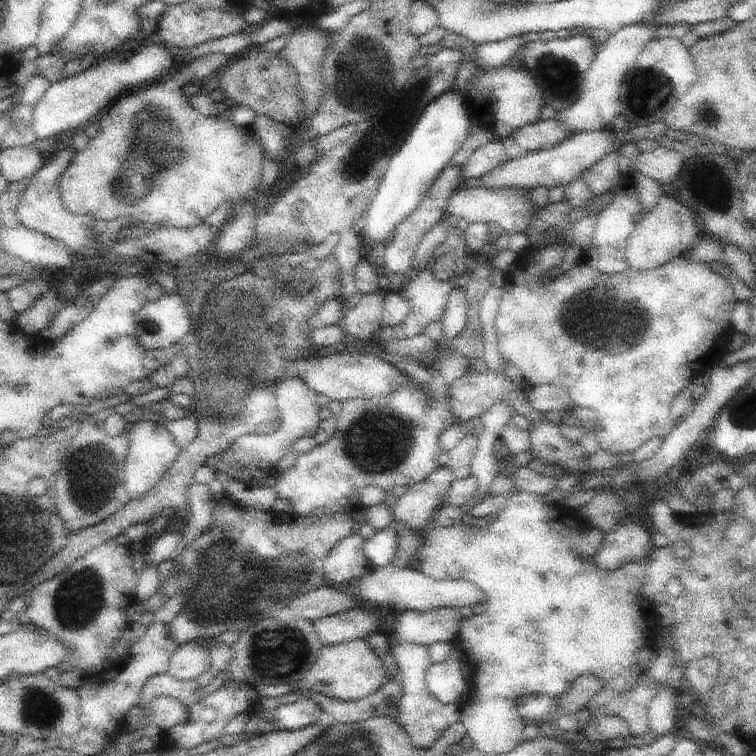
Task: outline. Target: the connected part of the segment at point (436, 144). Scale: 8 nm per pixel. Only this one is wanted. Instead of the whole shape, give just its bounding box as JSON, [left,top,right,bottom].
[361,90,475,246]

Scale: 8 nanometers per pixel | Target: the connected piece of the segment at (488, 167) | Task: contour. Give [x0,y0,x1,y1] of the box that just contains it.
[463,140,507,180]

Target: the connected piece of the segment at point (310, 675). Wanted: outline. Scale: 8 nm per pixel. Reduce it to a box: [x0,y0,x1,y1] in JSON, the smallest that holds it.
[295,640,391,702]

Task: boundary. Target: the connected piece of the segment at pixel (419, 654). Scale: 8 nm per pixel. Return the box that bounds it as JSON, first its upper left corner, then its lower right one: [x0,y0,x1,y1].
[389,640,465,748]

